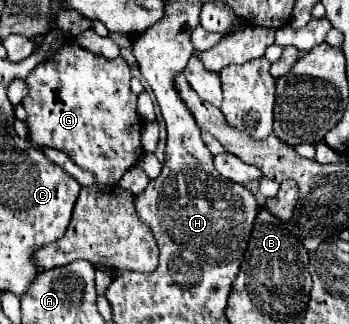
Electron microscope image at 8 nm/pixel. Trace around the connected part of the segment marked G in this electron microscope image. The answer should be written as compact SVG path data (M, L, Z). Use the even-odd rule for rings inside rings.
M65 41L49 59L41 61L29 75L29 95L23 99L23 107L27 111L29 139L35 147L53 147L69 155L81 169L95 175L99 185L119 185L121 177L137 165L143 155L141 147L141 117L137 115L137 95L133 95L131 87L131 71L123 57L113 61L83 49L77 41Z

